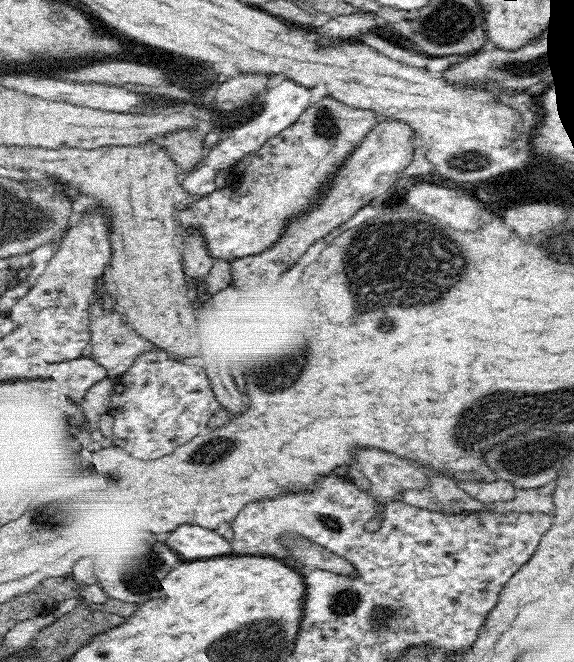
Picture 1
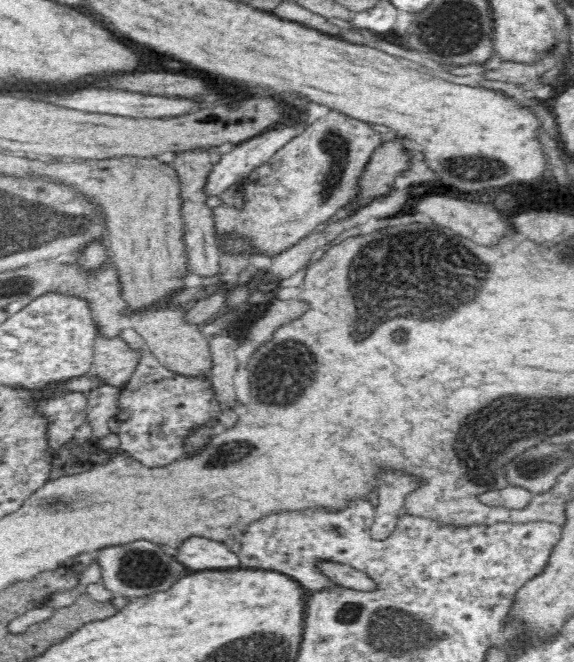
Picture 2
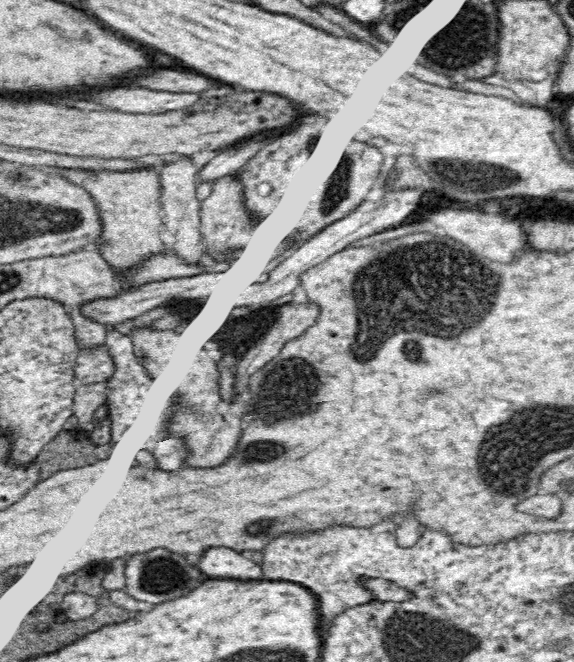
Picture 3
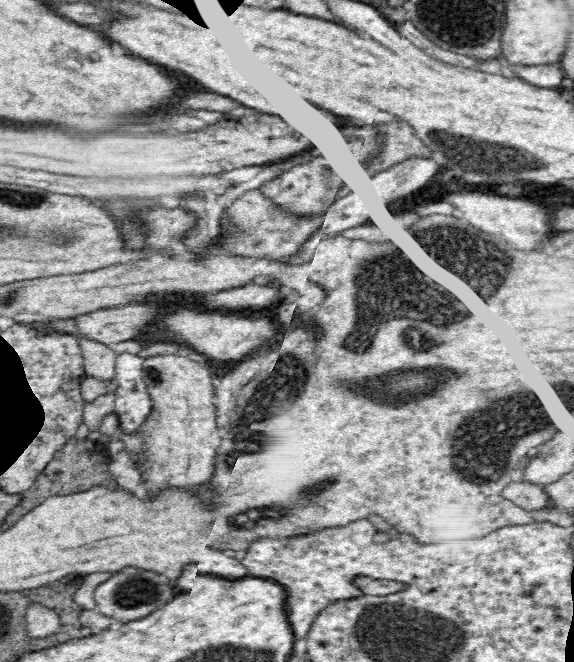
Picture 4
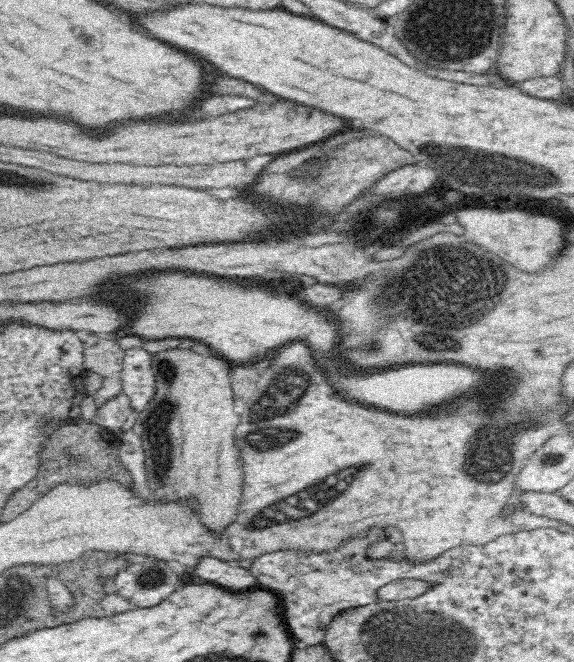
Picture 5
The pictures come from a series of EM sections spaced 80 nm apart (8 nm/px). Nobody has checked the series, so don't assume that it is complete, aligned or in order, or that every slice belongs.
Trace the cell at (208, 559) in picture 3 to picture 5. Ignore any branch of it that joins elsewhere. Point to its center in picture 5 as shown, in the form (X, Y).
(236, 579)

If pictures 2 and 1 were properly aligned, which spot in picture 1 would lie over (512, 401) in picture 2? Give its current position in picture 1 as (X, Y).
(507, 394)

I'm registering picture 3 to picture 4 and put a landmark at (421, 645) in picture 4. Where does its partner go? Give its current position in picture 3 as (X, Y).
(446, 653)

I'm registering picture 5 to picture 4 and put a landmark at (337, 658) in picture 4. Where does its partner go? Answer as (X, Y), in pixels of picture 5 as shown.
(342, 661)

